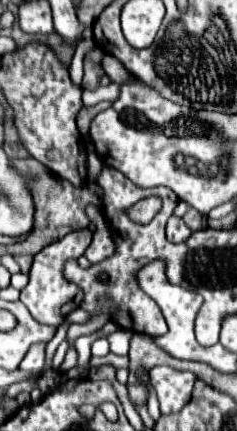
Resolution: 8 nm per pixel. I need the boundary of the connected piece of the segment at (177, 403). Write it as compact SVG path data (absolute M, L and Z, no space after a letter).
M162 365L150 369L150 379L158 393L160 411L176 413L190 401L196 375L190 371L176 371L172 367Z

